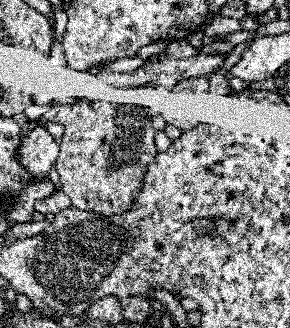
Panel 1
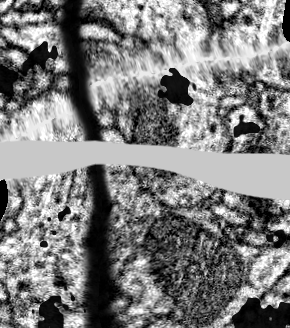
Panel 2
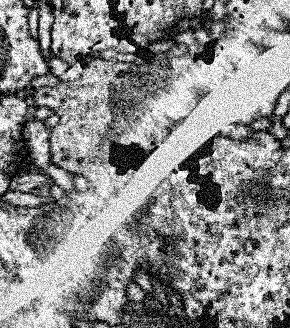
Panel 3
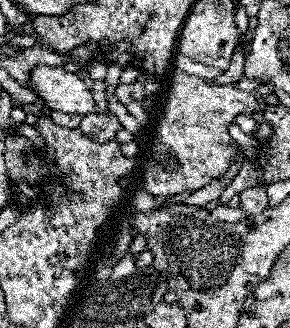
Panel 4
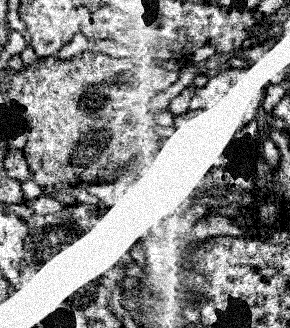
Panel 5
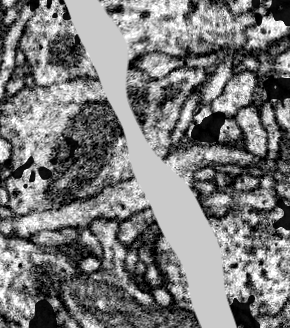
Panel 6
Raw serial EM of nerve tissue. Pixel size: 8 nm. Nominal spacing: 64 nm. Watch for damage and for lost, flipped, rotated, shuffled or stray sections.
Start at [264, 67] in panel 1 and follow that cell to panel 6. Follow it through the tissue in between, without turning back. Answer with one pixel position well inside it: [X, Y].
[237, 94]

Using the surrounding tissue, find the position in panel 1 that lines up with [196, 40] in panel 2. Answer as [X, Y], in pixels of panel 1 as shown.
[68, 43]

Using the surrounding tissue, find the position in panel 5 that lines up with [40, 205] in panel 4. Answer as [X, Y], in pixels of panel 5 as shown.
[285, 225]

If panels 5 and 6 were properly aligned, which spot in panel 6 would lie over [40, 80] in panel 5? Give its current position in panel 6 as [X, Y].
[38, 108]

